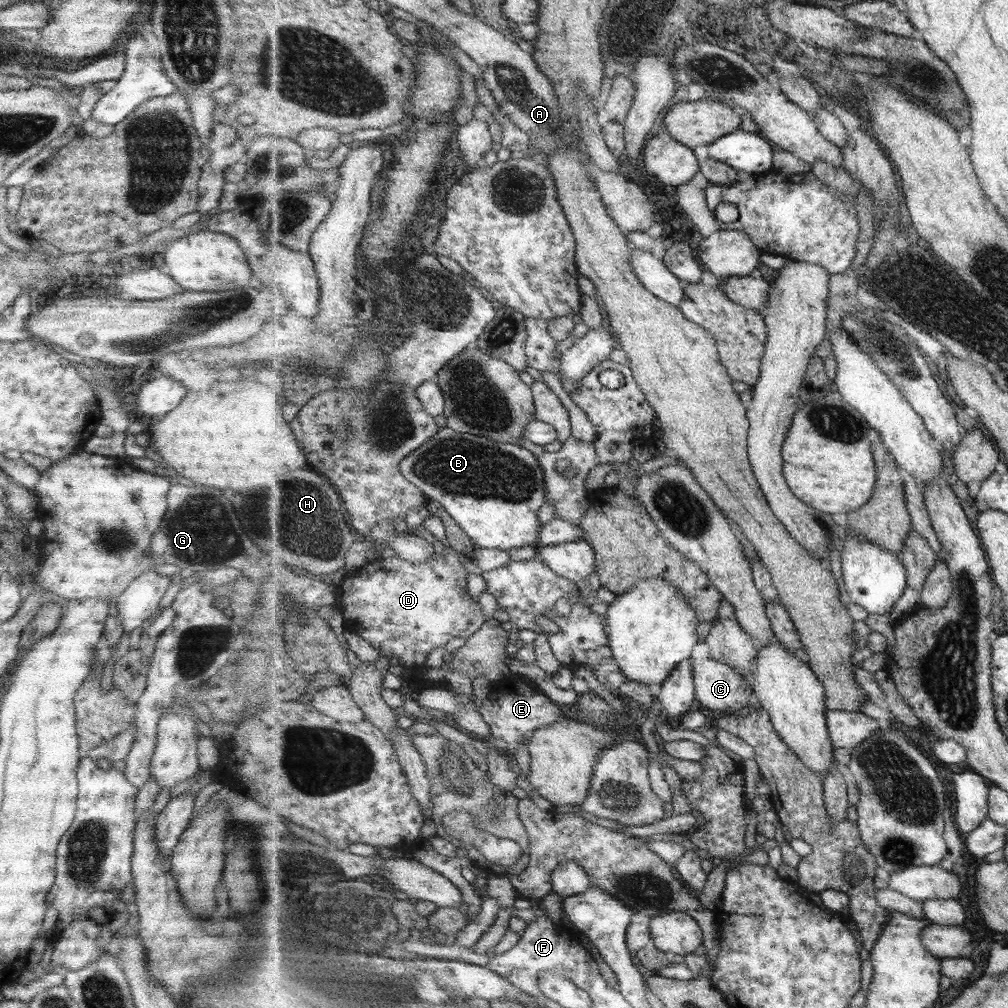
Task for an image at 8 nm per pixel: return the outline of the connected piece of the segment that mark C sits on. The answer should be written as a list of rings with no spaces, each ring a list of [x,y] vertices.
[[[714,658],[692,661],[697,701],[711,712],[739,712],[753,704],[753,685],[731,665]]]

